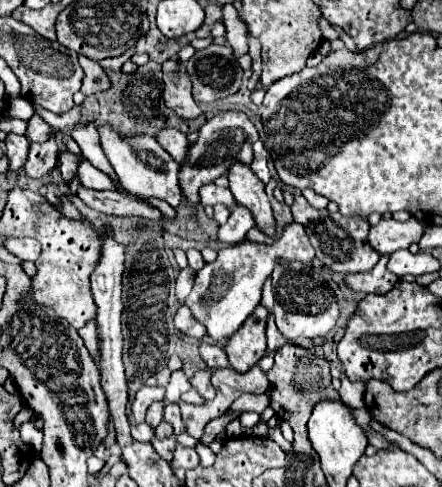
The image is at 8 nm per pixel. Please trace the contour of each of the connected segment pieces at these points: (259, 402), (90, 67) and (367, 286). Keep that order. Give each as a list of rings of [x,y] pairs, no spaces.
[[[245,394],[245,396],[241,396],[237,402],[233,402],[231,410],[233,410],[233,412],[247,412],[247,410],[251,410],[251,412],[261,414],[267,406],[269,406],[269,398],[265,398],[265,394],[261,394],[261,396]]]
[[[79,60],[79,62],[81,62],[81,68],[85,70],[85,82],[81,88],[81,92],[85,96],[111,88],[111,80],[109,80],[107,72],[99,66],[99,62],[95,62],[95,60]]]
[[[381,256],[381,260],[375,264],[373,270],[363,272],[363,274],[347,274],[345,282],[349,288],[355,292],[365,292],[365,294],[385,294],[391,290],[391,286],[399,280],[393,272],[387,270],[389,256]]]

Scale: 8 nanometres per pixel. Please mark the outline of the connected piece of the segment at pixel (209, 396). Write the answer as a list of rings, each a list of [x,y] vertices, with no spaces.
[[[199,370],[199,372],[195,372],[195,376],[191,378],[191,384],[193,384],[193,388],[205,398],[205,400],[213,400],[213,388],[211,388],[211,382],[209,382],[209,374],[211,374],[213,370]]]

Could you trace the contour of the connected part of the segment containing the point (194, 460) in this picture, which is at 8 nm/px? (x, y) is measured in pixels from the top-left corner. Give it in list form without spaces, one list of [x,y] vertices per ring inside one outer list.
[[[177,444],[175,456],[171,460],[171,466],[173,468],[185,468],[185,470],[189,470],[189,468],[193,468],[197,464],[199,464],[199,456],[197,456],[195,448],[187,448],[187,446]]]

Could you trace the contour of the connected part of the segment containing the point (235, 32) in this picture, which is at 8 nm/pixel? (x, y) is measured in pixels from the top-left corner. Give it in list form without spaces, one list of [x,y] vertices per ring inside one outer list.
[[[225,4],[223,6],[223,24],[227,28],[227,44],[233,48],[235,56],[243,56],[247,54],[247,34],[245,34],[245,26],[241,26],[241,20],[237,18],[237,10],[233,8],[233,4]]]

